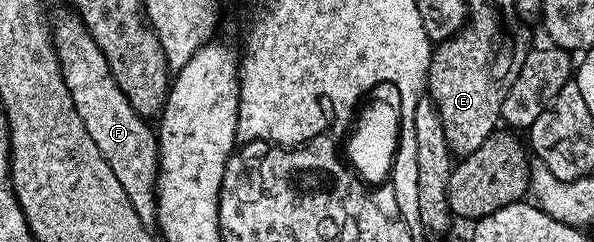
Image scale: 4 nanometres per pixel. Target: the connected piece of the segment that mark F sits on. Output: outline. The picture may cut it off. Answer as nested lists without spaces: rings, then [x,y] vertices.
[[[76,16],[61,18],[52,23],[51,37],[59,60],[63,84],[71,92],[71,104],[87,128],[87,136],[95,140],[95,148],[107,160],[115,180],[123,184],[127,200],[135,208],[141,221],[149,224],[157,217],[157,136],[154,127],[146,119],[140,118],[115,80],[99,44],[95,44],[89,30]]]

